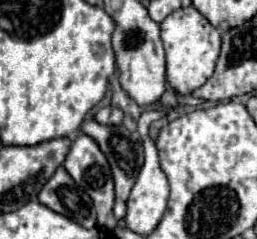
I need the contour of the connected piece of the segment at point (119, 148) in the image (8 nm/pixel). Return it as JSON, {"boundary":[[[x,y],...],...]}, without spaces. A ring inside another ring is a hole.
{"boundary":[[[87,117],[87,119],[83,121],[81,131],[83,131],[85,135],[89,135],[89,137],[99,145],[99,149],[103,151],[103,155],[107,157],[107,161],[109,161],[109,165],[111,165],[113,179],[115,179],[115,195],[117,195],[113,213],[115,213],[117,219],[121,219],[121,217],[125,217],[125,203],[127,203],[129,191],[131,191],[131,187],[133,187],[133,183],[135,183],[135,179],[137,179],[137,173],[139,173],[141,165],[143,165],[143,145],[141,145],[139,139],[133,137],[131,131],[125,129],[123,125],[101,125],[101,123],[97,123],[93,117]]]}

